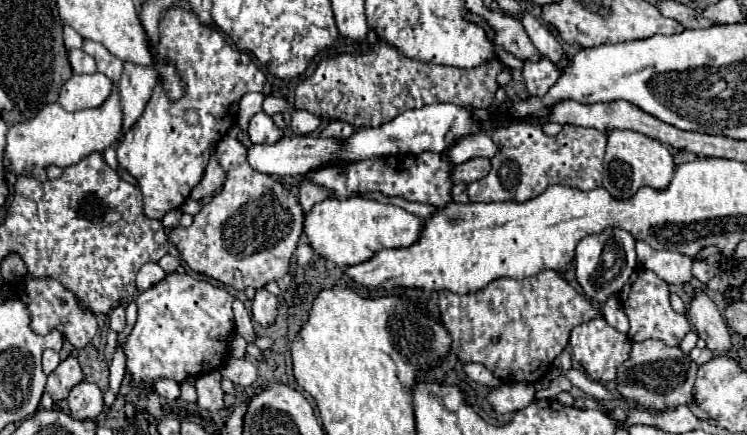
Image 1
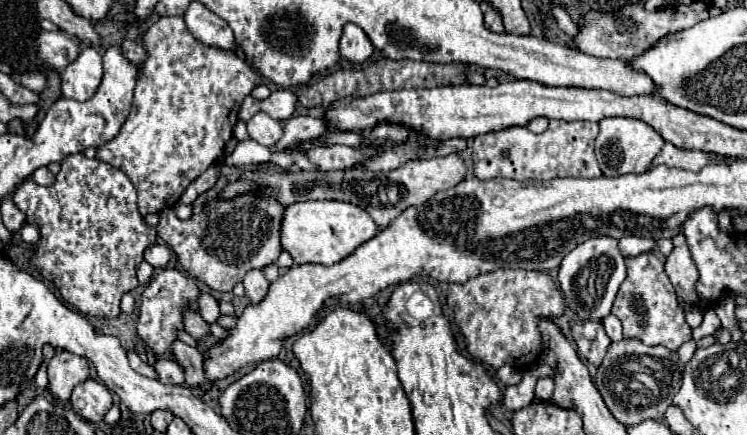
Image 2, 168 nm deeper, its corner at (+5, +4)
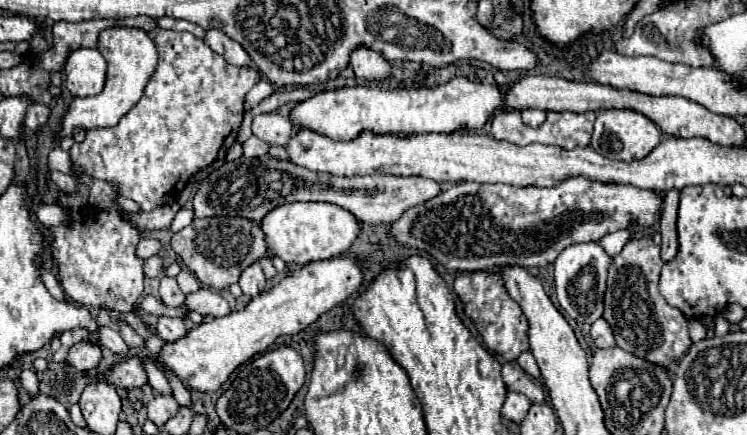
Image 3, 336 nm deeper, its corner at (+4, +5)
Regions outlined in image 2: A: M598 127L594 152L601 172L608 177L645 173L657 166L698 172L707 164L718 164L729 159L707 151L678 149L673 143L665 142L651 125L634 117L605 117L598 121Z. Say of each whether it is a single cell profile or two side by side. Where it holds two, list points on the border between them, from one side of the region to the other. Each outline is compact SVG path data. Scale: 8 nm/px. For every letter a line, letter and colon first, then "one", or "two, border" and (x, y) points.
A: two, border (665, 142), (652, 159), (650, 163), (652, 167)

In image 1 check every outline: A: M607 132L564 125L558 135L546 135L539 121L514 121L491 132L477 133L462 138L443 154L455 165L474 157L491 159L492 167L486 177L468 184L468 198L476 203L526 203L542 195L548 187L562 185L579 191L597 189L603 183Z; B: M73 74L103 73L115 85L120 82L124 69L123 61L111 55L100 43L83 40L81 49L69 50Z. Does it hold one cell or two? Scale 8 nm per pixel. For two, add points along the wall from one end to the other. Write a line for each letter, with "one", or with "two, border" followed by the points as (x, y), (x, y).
A: two, border (490, 133), (491, 138), (499, 146), (499, 151), (492, 159)
B: two, border (81, 49), (94, 60), (99, 71)

